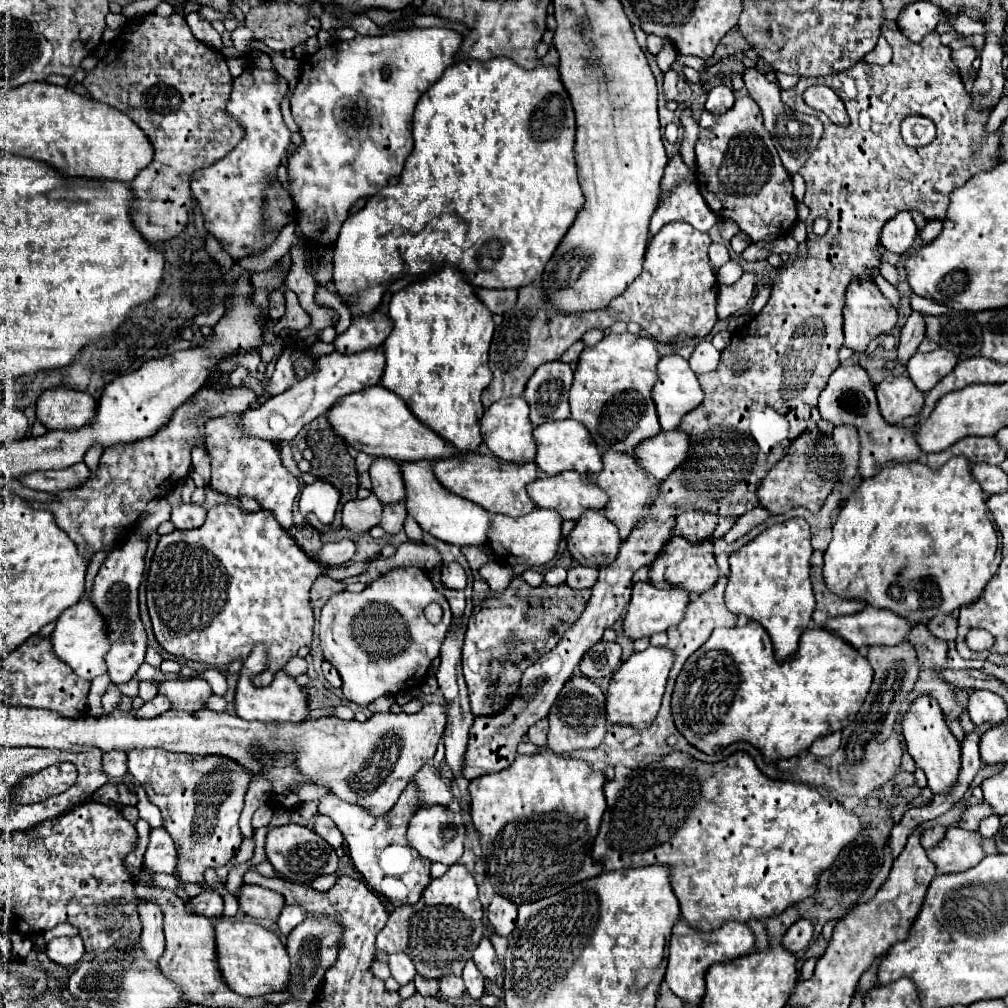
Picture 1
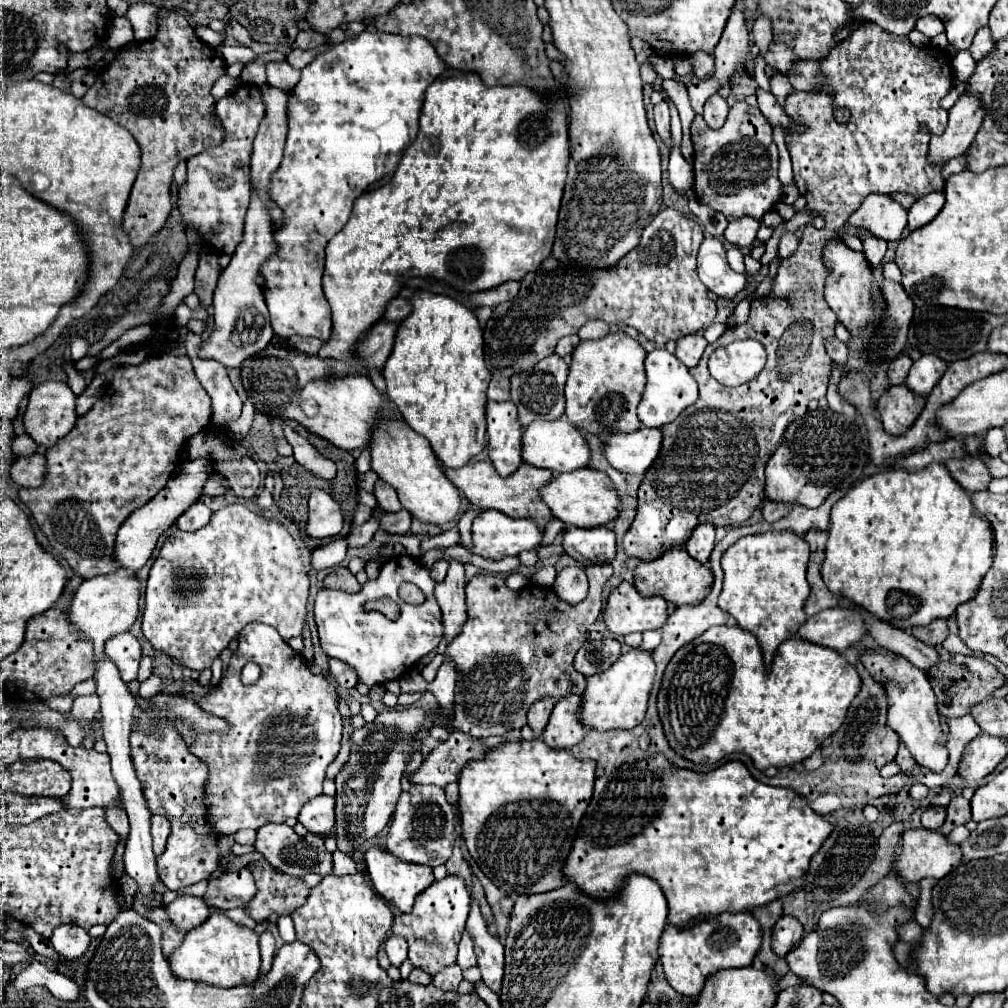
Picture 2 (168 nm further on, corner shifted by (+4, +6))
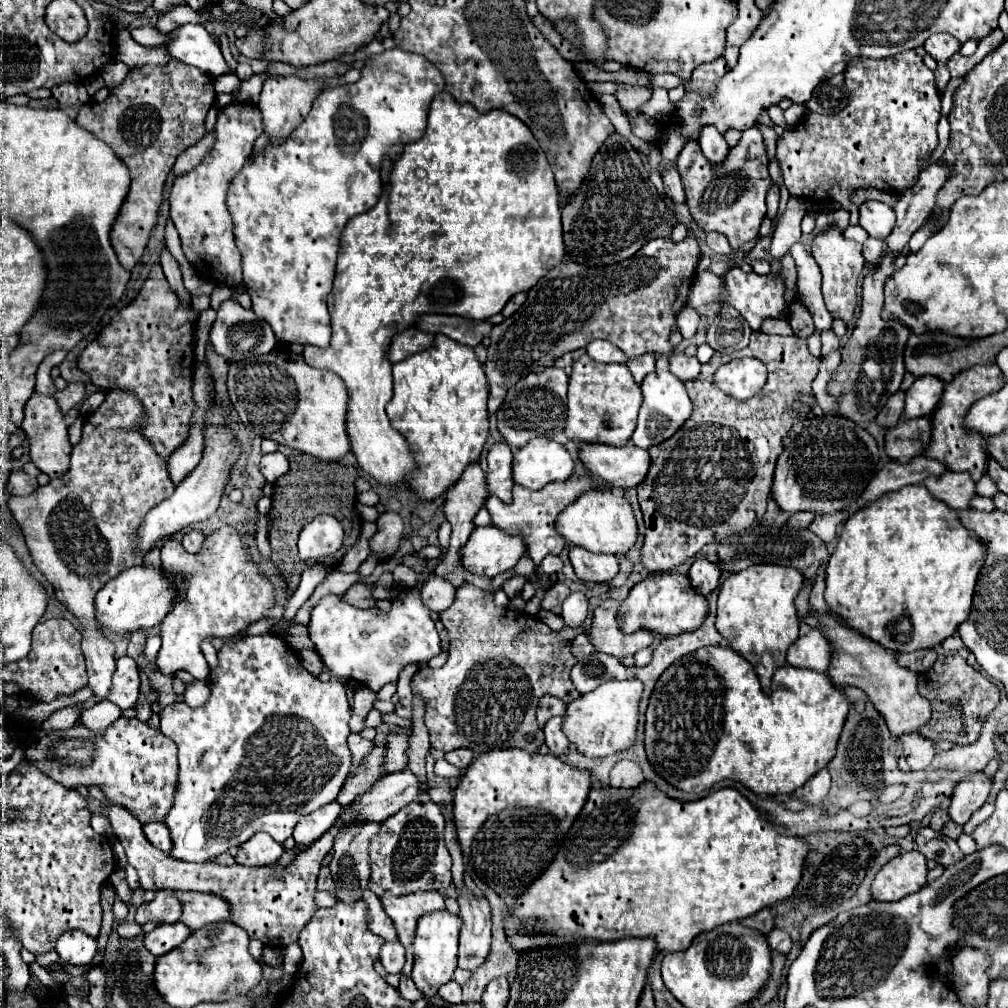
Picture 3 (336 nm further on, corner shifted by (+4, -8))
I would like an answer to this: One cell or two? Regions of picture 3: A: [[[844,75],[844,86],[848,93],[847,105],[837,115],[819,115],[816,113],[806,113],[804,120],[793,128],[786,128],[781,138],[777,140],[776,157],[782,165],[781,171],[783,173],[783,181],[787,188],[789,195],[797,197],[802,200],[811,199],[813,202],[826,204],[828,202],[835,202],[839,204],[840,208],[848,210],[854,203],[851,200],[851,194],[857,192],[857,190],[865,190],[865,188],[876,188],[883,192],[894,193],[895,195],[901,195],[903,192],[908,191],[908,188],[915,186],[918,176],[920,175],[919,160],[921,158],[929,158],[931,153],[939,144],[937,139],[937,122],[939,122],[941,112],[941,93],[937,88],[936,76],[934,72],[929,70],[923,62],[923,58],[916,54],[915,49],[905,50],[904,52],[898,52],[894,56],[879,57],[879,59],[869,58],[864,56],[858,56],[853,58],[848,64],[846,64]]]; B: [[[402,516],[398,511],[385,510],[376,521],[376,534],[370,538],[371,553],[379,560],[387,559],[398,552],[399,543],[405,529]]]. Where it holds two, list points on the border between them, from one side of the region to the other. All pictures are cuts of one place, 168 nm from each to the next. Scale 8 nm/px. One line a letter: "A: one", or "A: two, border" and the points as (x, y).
A: one
B: one

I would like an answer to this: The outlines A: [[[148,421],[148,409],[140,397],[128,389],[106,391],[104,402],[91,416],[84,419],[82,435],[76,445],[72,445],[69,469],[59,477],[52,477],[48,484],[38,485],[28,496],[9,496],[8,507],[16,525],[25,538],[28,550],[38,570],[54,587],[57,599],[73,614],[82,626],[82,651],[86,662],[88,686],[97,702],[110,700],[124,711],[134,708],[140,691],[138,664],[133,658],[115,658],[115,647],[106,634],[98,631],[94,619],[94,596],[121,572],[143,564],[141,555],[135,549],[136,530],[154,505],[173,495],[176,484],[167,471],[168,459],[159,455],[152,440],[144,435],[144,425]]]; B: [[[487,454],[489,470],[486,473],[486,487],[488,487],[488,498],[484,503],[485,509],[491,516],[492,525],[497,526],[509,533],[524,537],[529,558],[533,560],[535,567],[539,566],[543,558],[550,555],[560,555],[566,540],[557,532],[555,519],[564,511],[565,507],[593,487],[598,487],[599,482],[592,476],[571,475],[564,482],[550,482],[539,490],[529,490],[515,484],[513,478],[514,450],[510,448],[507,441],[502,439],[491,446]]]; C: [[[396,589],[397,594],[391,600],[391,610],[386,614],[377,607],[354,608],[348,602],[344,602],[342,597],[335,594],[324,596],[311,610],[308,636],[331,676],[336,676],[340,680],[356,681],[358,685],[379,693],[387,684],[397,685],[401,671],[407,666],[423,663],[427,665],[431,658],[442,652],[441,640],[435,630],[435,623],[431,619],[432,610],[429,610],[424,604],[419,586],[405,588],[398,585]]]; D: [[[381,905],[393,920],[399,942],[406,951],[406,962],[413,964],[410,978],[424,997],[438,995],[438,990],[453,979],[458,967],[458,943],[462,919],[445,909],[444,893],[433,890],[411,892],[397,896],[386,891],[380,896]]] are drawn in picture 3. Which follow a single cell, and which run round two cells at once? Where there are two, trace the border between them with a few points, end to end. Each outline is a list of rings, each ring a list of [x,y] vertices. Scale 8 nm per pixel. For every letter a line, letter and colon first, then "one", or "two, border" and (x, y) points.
A: two, border (116, 659), (111, 686), (106, 699)
B: two, border (514, 483), (511, 488), (511, 500), (508, 503), (504, 503), (496, 495), (489, 494)
C: one
D: two, border (444, 909), (428, 911), (417, 921), (411, 940), (413, 963)

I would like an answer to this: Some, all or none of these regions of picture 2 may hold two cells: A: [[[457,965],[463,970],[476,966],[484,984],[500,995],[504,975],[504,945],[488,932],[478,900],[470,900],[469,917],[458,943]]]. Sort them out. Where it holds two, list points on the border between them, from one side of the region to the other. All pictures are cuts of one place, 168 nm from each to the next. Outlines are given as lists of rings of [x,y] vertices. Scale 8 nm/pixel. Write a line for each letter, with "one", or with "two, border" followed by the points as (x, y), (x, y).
A: two, border (466, 928), (473, 940), (476, 964)

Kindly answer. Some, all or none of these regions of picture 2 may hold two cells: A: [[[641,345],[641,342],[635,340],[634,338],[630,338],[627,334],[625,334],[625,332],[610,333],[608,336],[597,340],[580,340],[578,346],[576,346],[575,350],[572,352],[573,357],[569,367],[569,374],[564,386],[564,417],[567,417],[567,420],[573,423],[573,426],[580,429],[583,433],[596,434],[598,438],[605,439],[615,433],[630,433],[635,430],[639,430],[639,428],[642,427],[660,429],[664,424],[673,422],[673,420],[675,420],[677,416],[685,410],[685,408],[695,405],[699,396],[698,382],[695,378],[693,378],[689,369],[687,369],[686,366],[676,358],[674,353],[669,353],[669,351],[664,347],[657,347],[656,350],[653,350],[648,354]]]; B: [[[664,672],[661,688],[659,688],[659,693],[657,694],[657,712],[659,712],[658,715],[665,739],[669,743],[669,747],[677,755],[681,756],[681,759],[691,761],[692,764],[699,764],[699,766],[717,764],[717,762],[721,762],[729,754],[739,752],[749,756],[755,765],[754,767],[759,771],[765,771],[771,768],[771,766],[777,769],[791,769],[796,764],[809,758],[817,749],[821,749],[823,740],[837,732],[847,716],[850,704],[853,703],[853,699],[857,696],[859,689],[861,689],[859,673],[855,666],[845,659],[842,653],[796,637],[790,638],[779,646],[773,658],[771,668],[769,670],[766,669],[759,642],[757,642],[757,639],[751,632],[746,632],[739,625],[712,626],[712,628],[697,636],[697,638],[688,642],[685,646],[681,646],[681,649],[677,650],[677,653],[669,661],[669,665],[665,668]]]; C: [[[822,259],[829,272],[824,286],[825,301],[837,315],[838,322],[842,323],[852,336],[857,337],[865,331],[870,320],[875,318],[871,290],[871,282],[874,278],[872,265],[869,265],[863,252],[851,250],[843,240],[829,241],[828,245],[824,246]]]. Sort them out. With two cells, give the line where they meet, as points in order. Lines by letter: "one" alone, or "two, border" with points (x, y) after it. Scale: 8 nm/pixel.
A: two, border (647, 353), (643, 361), (646, 380), (644, 392), (636, 407), (636, 416), (642, 426)
B: one
C: one

